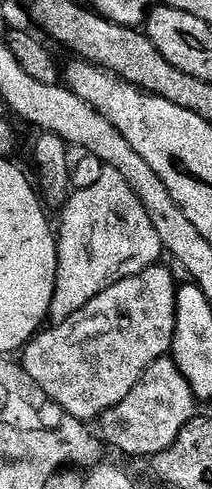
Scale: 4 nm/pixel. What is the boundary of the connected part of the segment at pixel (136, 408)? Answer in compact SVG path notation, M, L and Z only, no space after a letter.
M169 356L161 357L146 369L145 375L138 380L136 387L132 387L132 391L128 391L123 401L101 414L101 440L109 448L111 445L122 453L153 459L160 451L176 443L176 435L180 435L180 431L184 431L184 427L196 415L194 405L194 391L178 369L177 362Z

